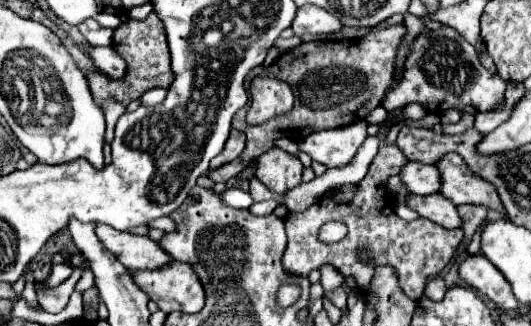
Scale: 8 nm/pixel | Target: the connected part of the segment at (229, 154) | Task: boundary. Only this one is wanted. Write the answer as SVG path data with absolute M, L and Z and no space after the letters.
M232 130L230 138L228 138L228 144L224 146L224 152L220 152L220 156L216 156L216 160L212 160L210 170L216 170L216 168L220 168L220 166L224 166L224 164L228 164L232 160L236 160L242 154L242 150L244 150L244 140L246 140L244 132Z

